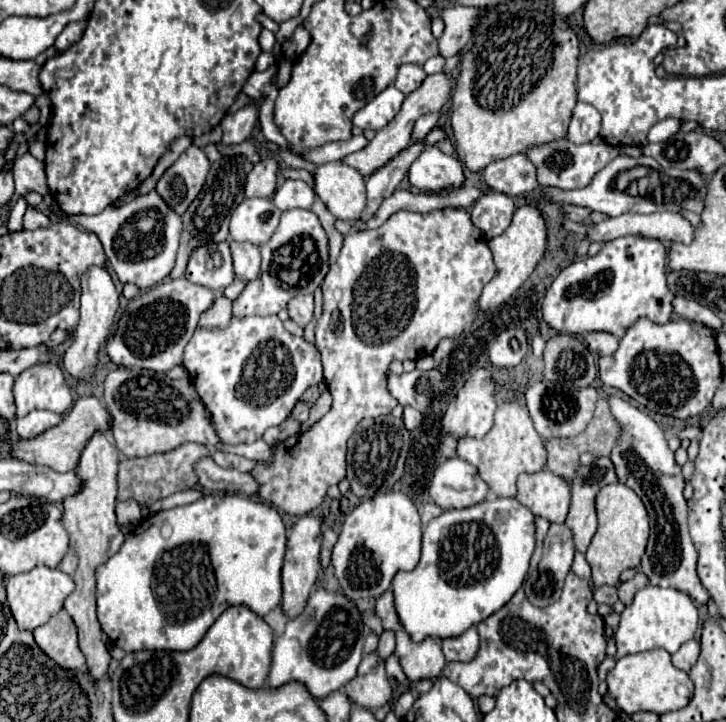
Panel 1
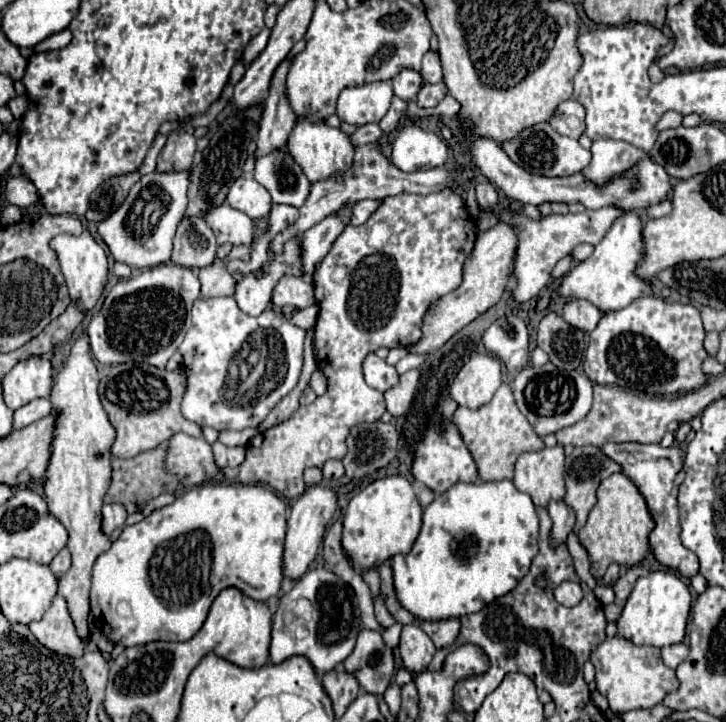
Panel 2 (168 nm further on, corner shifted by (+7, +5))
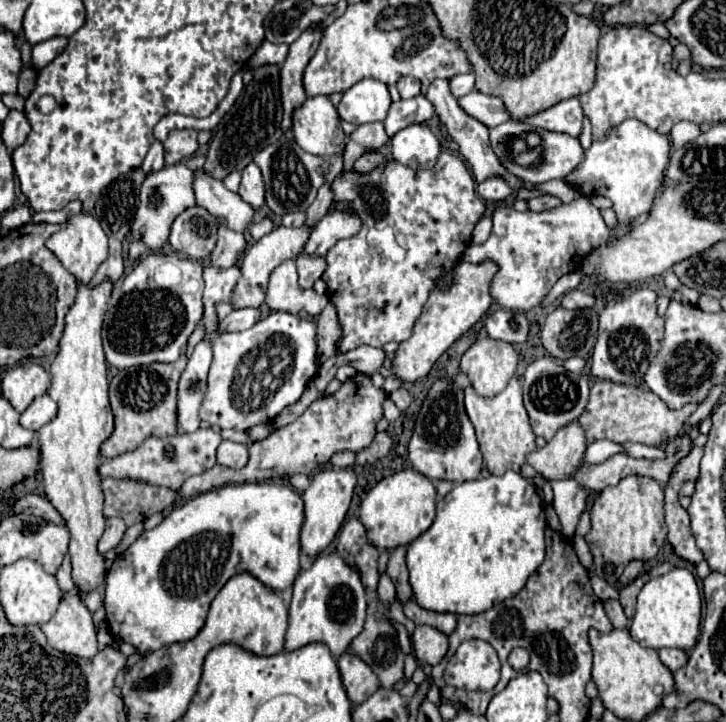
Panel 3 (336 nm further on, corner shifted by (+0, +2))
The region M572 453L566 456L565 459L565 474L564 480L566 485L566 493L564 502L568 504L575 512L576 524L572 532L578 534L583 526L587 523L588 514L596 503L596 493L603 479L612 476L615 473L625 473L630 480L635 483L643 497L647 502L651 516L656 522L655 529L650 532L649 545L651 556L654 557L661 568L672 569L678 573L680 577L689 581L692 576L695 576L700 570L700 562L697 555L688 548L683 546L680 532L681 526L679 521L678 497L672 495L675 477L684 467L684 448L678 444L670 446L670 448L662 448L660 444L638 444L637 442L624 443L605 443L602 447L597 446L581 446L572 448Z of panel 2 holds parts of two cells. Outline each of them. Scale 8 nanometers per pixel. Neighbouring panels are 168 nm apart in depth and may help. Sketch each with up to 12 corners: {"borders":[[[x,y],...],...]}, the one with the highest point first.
{"borders":[[[605,443],[656,522],[651,556],[689,581],[700,570],[683,546],[675,477],[678,444]],[[601,447],[572,448],[565,459],[564,502],[572,532],[587,523],[603,479],[622,466]]]}

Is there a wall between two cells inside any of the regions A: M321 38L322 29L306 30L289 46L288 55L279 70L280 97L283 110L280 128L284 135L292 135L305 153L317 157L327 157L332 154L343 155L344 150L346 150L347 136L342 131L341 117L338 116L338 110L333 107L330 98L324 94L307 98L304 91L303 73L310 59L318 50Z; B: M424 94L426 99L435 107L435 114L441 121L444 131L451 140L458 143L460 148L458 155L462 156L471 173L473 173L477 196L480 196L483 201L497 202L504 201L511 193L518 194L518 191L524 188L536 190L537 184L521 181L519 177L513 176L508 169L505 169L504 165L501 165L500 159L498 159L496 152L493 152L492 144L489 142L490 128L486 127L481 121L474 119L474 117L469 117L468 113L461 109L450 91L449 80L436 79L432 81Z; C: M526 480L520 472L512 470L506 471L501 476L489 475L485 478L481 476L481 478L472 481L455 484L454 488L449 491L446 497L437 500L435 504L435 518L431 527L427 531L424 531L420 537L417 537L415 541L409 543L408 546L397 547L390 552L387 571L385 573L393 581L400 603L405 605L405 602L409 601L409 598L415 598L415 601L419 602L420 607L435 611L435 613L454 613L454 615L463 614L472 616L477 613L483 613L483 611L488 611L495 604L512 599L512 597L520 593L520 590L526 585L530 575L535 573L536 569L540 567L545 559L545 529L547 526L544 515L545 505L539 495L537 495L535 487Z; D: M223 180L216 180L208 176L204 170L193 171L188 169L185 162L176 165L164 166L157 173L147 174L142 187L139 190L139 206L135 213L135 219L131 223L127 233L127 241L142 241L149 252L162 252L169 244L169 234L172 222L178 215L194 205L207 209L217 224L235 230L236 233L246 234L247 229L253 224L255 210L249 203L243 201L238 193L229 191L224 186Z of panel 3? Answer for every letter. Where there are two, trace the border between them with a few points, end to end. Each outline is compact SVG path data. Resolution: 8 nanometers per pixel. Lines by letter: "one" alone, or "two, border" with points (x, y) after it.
A: two, border (307, 98), (292, 112), (290, 133)
B: two, border (476, 185), (491, 176), (499, 176), (513, 192)
C: two, border (407, 546), (405, 565), (413, 597)
D: two, border (195, 171), (192, 178), (192, 191), (197, 203)

